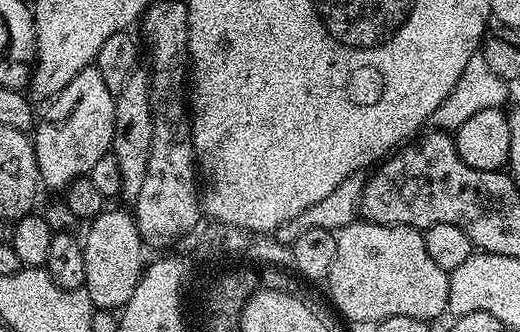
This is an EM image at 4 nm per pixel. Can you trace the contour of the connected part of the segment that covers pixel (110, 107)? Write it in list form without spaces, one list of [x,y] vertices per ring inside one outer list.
[[[90,64],[49,102],[48,111],[41,118],[39,115],[34,126],[36,167],[40,182],[60,192],[74,179],[91,175],[94,164],[111,151],[116,99],[95,65]]]

